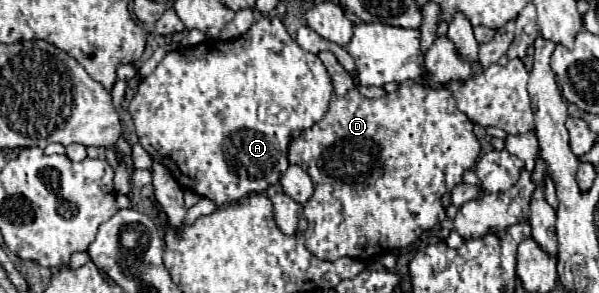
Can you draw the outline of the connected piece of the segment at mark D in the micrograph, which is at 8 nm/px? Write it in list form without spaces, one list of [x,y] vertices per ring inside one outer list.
[[[320,51],[318,57],[332,77],[334,95],[326,115],[292,139],[288,149],[288,161],[310,173],[314,183],[314,195],[304,203],[304,217],[308,219],[308,231],[304,233],[306,247],[324,261],[336,261],[340,257],[366,261],[384,251],[414,243],[424,231],[436,227],[440,217],[446,217],[442,195],[462,183],[464,171],[476,165],[480,143],[472,133],[474,125],[470,119],[462,115],[460,121],[456,113],[450,113],[450,105],[456,105],[450,91],[424,89],[414,81],[402,81],[394,93],[386,93],[380,99],[366,99],[356,91],[352,77],[332,51]]]

